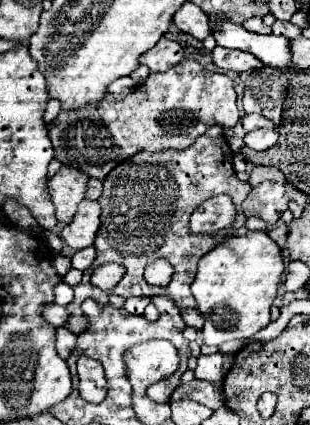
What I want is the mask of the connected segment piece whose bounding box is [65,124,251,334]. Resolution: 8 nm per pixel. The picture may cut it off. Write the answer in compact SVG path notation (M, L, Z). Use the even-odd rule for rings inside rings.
M215 124L205 134L201 134L189 148L185 150L159 150L147 152L141 150L133 154L129 160L117 164L109 176L103 180L103 192L99 196L101 204L101 228L95 238L97 258L89 270L83 272L83 282L77 284L75 296L71 304L67 304L69 318L65 328L73 334L87 328L87 322L79 310L85 298L95 298L99 304L107 302L107 292L91 284L91 272L103 264L117 262L125 266L125 274L121 282L113 288L115 294L123 298L131 296L167 296L179 308L195 308L193 294L189 290L197 262L211 248L209 240L217 242L217 238L209 236L189 236L189 212L197 208L197 204L213 198L217 194L227 194L233 204L237 204L237 214L251 186L235 176L233 170L233 152L223 136L223 128ZM155 260L169 260L173 266L173 276L167 286L151 286L145 282L145 266Z

